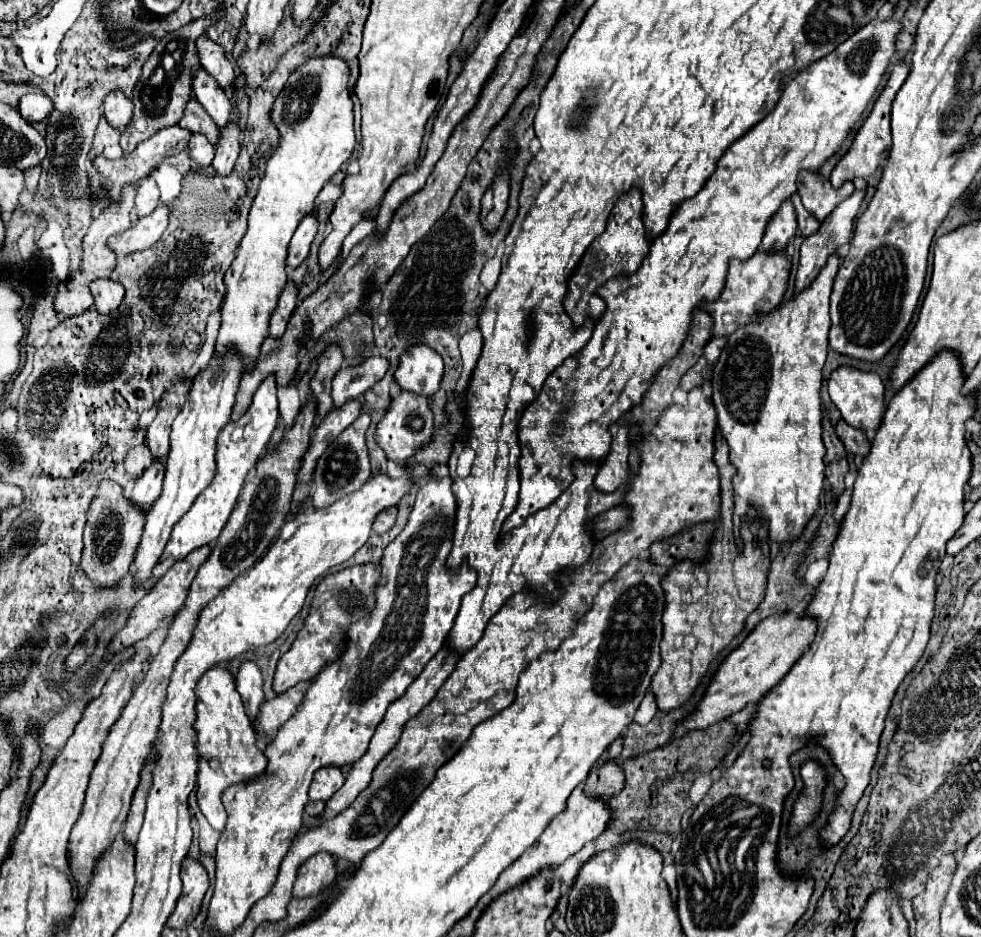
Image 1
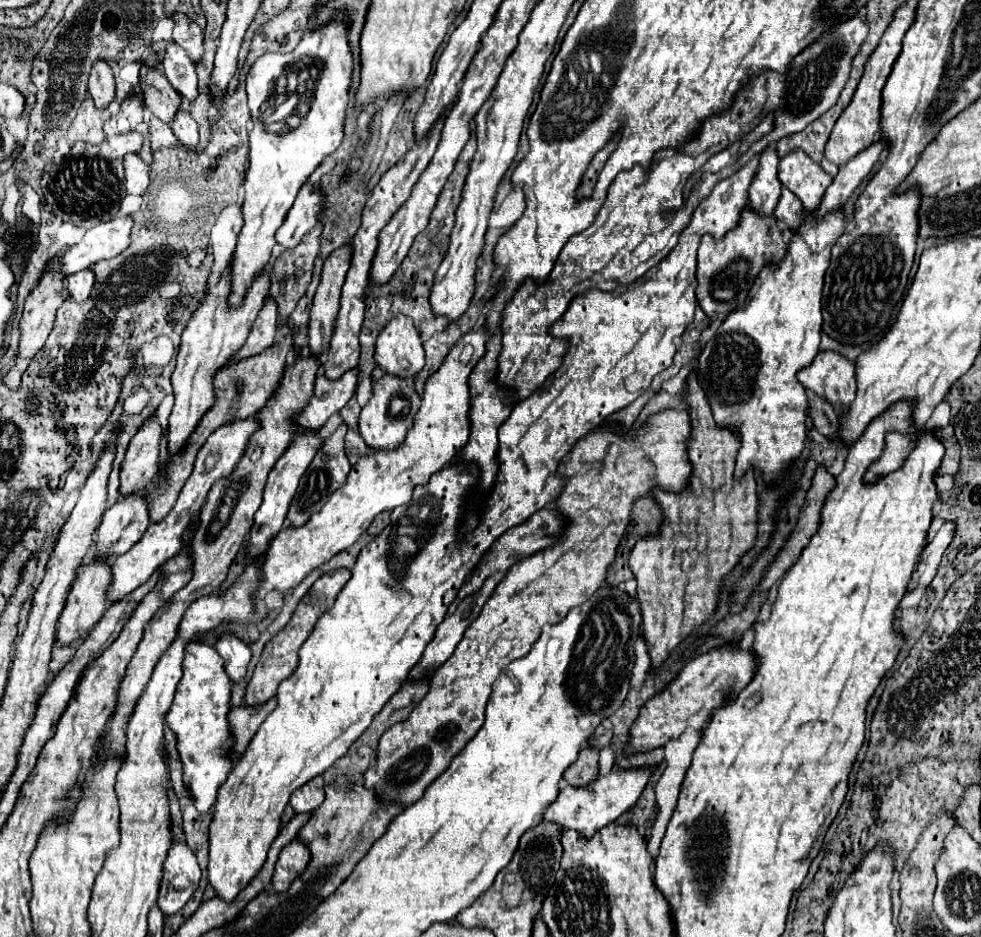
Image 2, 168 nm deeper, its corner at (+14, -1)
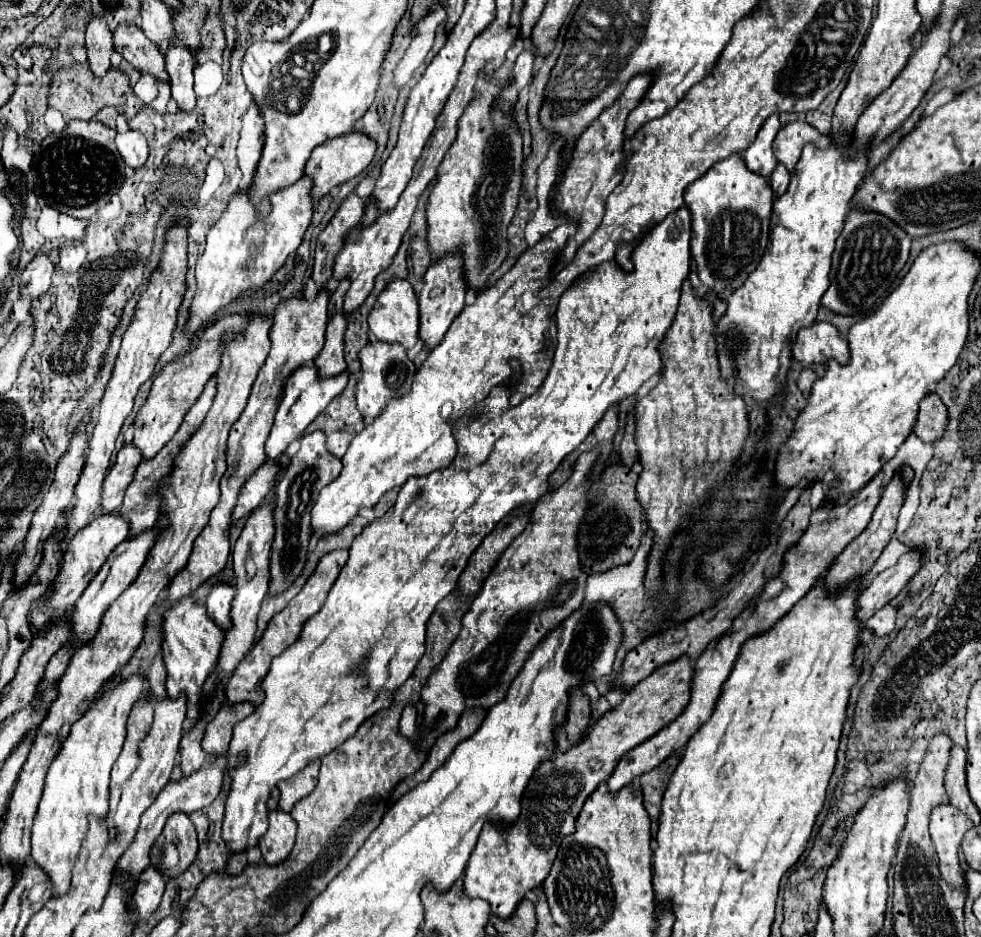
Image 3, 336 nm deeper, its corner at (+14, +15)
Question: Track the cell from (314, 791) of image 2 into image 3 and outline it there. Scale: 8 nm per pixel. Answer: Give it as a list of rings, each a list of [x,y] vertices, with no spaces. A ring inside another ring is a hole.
[[[311,760],[299,774],[291,776],[289,780],[283,780],[277,784],[281,798],[279,798],[279,808],[283,812],[291,812],[293,804],[307,796],[317,782],[317,772],[319,772],[319,760]]]

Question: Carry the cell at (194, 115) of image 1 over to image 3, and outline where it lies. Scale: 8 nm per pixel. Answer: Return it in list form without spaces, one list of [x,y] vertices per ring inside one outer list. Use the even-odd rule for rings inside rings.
[[[121,22],[113,32],[113,46],[139,72],[151,72],[157,80],[169,78],[165,72],[165,58],[159,46],[145,38],[139,26]]]

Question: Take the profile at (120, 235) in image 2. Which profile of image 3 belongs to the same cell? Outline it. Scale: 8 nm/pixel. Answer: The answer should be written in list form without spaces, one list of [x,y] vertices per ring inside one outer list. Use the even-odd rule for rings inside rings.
[[[49,254],[35,256],[21,274],[21,284],[19,284],[21,298],[25,296],[33,300],[41,298],[41,294],[47,292],[47,288],[51,286],[51,272],[53,272],[53,262]]]

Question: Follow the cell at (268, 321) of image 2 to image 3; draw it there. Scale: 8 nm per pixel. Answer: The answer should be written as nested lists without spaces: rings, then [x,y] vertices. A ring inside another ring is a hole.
[[[225,316],[213,322],[213,326],[209,326],[203,336],[199,338],[197,346],[181,352],[173,362],[165,364],[159,374],[153,380],[151,392],[145,400],[145,404],[139,408],[137,416],[135,416],[135,434],[133,434],[133,446],[141,452],[141,456],[145,460],[153,458],[177,432],[177,428],[183,422],[185,412],[195,404],[195,400],[201,396],[203,386],[207,384],[207,380],[217,372],[219,368],[219,358],[221,358],[221,336],[227,330],[239,332],[245,330],[245,324],[249,324],[247,316]]]

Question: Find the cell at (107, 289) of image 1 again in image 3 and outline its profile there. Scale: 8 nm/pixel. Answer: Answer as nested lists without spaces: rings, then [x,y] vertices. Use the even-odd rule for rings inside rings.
[[[83,244],[79,246],[65,246],[59,252],[59,266],[63,268],[63,272],[77,272],[81,268],[81,264],[85,262],[87,250]]]

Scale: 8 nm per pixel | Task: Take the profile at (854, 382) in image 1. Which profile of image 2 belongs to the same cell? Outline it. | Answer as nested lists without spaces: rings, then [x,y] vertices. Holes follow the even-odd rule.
[[[819,352],[813,364],[797,374],[797,380],[833,408],[849,408],[855,400],[855,364],[837,352]]]

